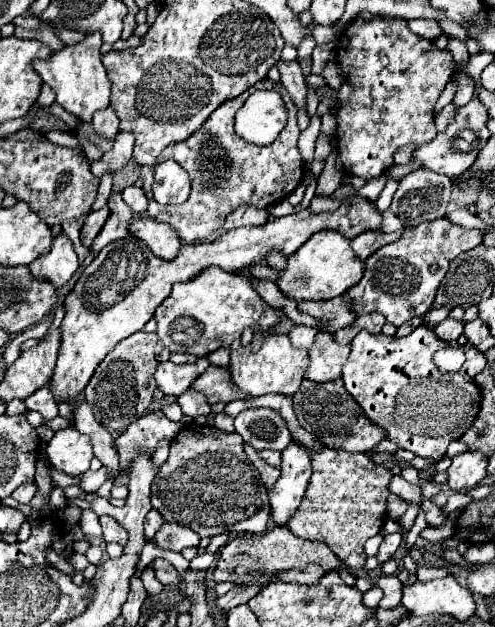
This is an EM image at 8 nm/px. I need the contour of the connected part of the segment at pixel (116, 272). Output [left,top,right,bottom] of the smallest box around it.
[49,196,381,404]

